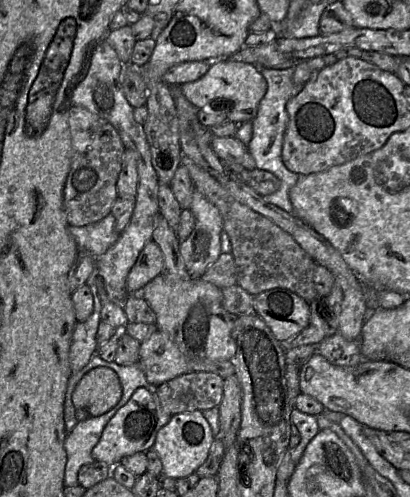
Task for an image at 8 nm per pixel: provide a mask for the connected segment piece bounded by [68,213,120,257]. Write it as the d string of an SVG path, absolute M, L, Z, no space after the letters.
M111 213L93 224L68 226L68 231L75 240L78 251L88 252L94 257L104 254L120 235L115 229L115 218Z

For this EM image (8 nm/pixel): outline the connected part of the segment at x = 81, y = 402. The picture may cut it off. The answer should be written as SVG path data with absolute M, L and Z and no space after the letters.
M95 367L77 383L72 401L75 409L83 409L95 417L110 411L121 396L122 386L116 372L107 367Z

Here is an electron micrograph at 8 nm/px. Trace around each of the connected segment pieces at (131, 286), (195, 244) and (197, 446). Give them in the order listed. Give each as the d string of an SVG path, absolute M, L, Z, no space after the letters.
M149 241L141 250L135 264L130 269L126 287L133 294L164 272L164 257L160 247Z
M196 189L188 210L194 216L195 225L189 236L180 242L179 250L190 277L201 278L222 254L223 222L217 207Z
M195 410L174 414L167 424L159 429L152 449L158 454L163 474L173 479L179 479L195 473L207 459L214 441L211 426L202 411Z

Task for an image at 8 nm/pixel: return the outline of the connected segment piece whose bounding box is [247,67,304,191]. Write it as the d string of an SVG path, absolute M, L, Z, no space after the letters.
M295 67L260 68L260 70L267 82L267 91L260 101L257 115L251 121L253 133L247 147L255 161L256 168L274 174L281 181L282 191L290 190L300 179L300 175L288 170L282 160L284 134L288 126L286 104L303 89L304 85L297 85L293 82Z

